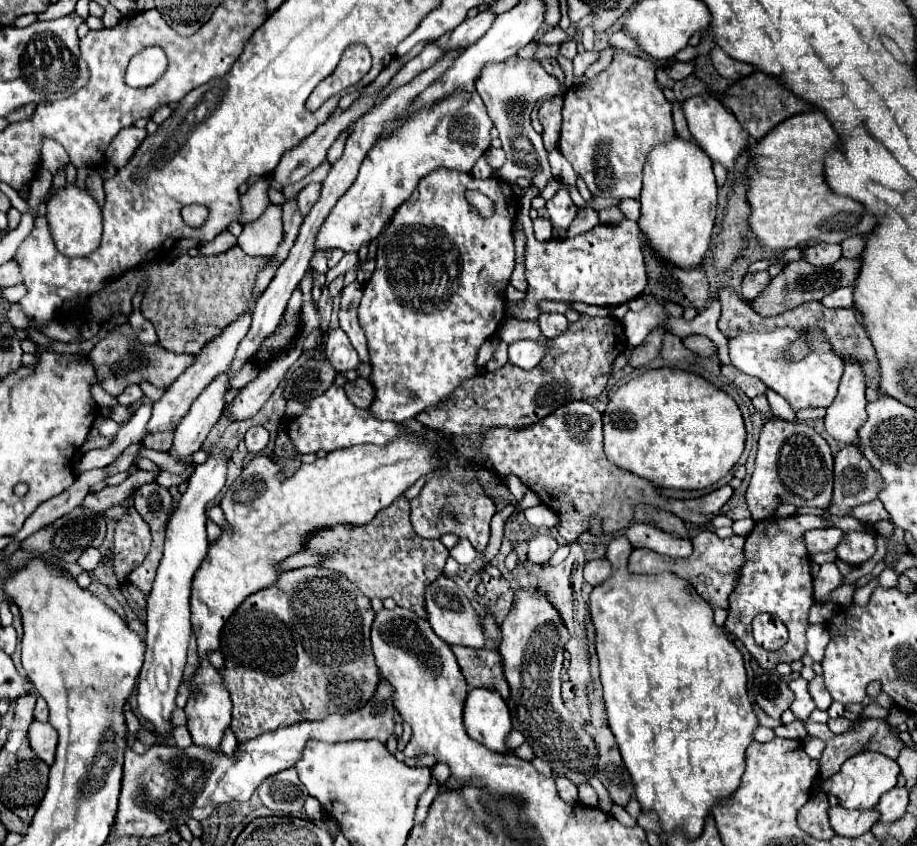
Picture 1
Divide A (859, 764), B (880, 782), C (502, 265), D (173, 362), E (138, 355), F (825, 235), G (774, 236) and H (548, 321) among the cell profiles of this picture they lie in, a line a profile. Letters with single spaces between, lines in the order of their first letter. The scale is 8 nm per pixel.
A B
C
D E
F G
H

